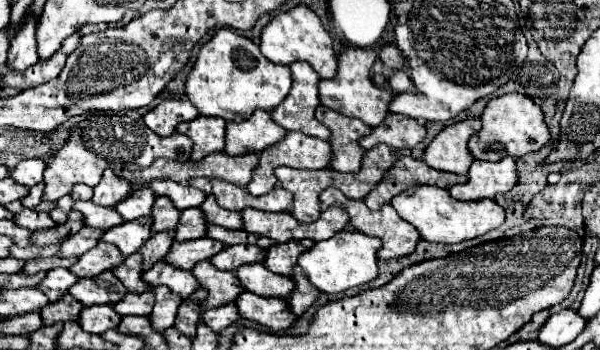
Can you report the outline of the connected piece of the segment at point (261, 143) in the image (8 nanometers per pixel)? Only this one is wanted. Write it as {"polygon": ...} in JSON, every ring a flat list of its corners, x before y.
{"polygon":[[257,109,249,119,235,123,229,121,225,127,225,153,227,155,243,155,243,153,259,153,267,145,275,145,281,141,285,129,271,121,269,113]]}

